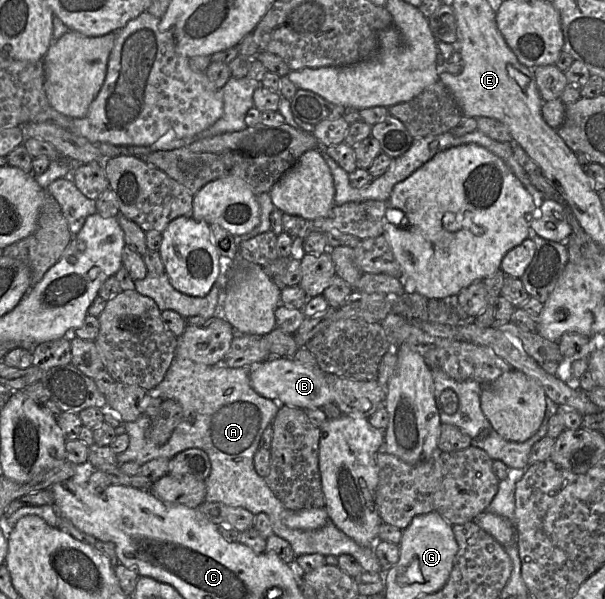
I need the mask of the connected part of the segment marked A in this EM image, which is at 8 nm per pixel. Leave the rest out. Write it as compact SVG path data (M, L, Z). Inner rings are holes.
M176 356L164 379L156 387L148 390L147 394L162 400L177 401L183 410L182 420L163 445L156 445L146 438L146 432L151 425L149 416L142 414L136 421L122 423L129 436L129 445L124 452L117 455L118 465L131 461L143 465L156 458L171 459L186 449L201 449L208 455L211 464L210 474L205 480L204 501L240 506L254 515L266 513L273 533L291 545L296 557L306 554L338 557L347 554L353 556L365 572L382 572L374 549L358 545L331 520L316 530L291 529L283 523L283 513L287 509L269 489L265 479L257 474L253 463L261 436L275 418L280 404L259 395L252 388L250 368L232 368L223 364L205 365Z

